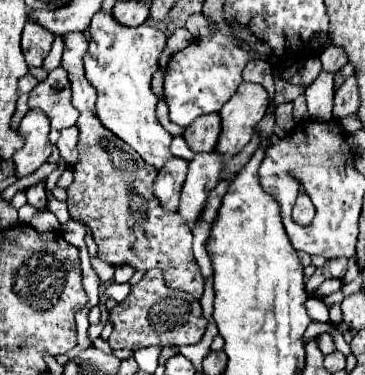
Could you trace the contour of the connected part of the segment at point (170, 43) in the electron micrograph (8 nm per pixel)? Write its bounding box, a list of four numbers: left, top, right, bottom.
[158,28,194,72]

